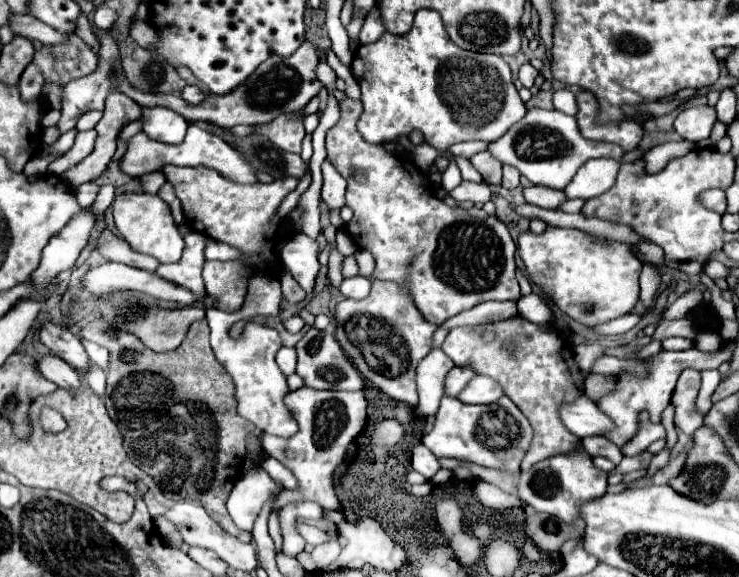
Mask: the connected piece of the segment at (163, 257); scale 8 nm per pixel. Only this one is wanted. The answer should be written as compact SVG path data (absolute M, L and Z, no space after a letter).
M135 192L119 194L115 196L115 202L113 202L113 218L115 218L117 230L135 252L149 254L157 258L161 264L177 262L181 258L185 242L179 234L179 228L173 220L169 206L159 196L149 196L145 192L143 194L135 194Z

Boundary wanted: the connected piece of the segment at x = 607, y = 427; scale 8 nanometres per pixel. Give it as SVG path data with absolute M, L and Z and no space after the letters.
M587 396L577 398L573 404L563 404L559 416L561 422L579 438L603 436L613 430L613 422Z

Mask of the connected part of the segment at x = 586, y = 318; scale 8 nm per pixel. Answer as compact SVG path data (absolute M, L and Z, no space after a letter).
M547 226L543 234L523 232L519 236L519 256L525 262L531 280L555 302L561 312L565 312L569 318L577 320L583 326L593 326L619 318L627 314L639 300L639 274L643 264L631 254L629 244L603 244L603 238L595 240L593 236L575 228Z

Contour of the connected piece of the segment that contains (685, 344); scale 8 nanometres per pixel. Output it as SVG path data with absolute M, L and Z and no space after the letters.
M671 337L663 340L663 350L689 350L695 344L691 340L682 337Z

